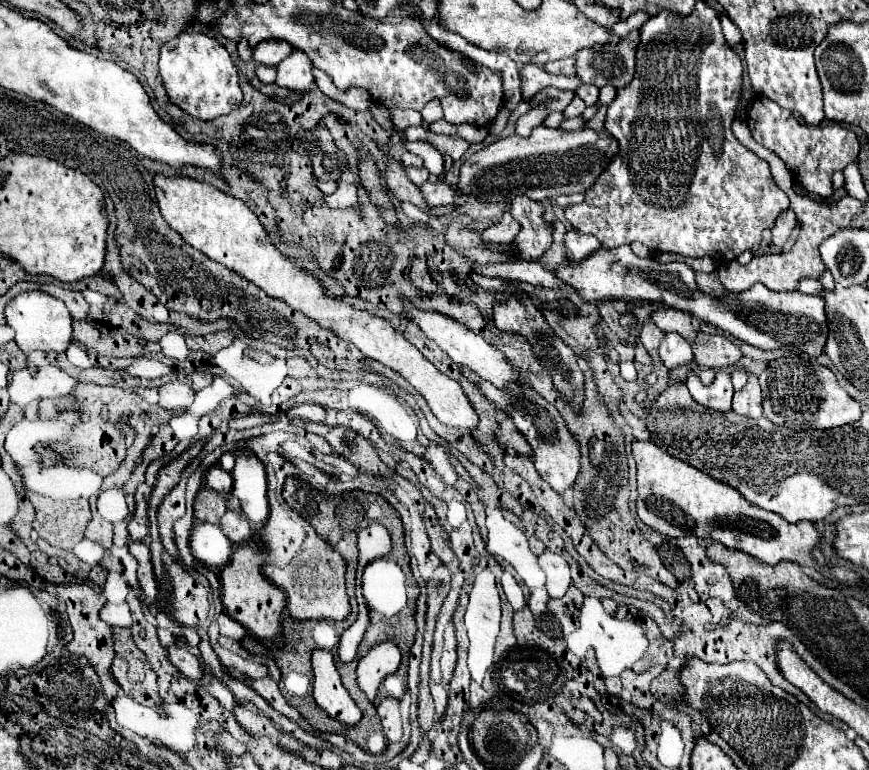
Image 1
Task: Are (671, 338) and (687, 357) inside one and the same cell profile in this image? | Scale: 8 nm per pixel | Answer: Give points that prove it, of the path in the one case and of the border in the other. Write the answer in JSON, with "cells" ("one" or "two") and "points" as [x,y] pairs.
{"cells":"one","points":[[676,349]]}

